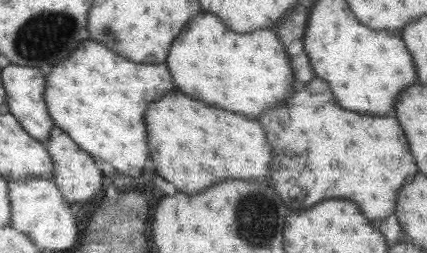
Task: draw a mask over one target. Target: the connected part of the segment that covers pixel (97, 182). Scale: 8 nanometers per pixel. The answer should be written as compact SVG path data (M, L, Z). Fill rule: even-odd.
M56 125L49 134L47 141L45 141L49 155L52 156L52 162L55 164L52 179L60 186L60 190L64 192L64 198L71 203L86 202L102 189L103 173L101 169L95 165L94 157L87 157L87 152L81 148L79 144L60 127Z

